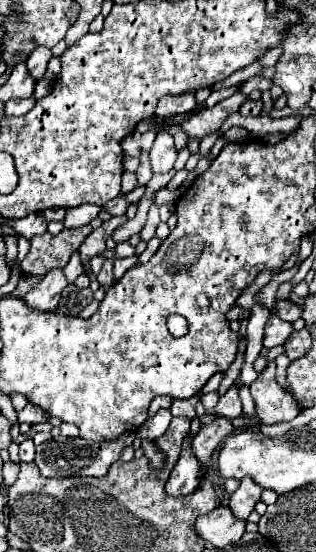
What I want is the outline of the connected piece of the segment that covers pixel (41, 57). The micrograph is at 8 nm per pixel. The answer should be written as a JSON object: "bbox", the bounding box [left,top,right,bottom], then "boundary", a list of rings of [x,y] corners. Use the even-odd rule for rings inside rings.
{"bbox":[27,46,53,80],"boundary":[[[45,46],[31,52],[31,58],[27,58],[27,68],[29,68],[29,74],[35,80],[41,80],[45,76],[45,70],[47,70],[47,64],[49,64],[51,56],[53,56],[51,50],[47,50]]]}

